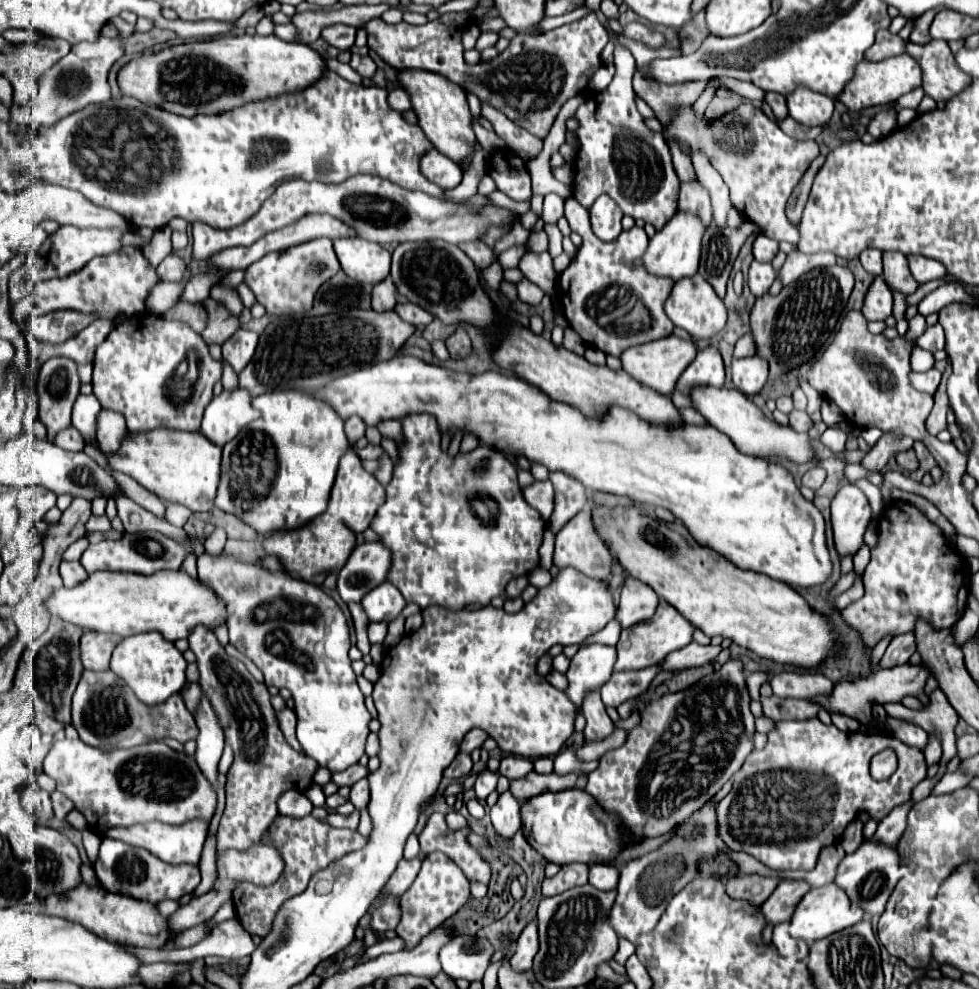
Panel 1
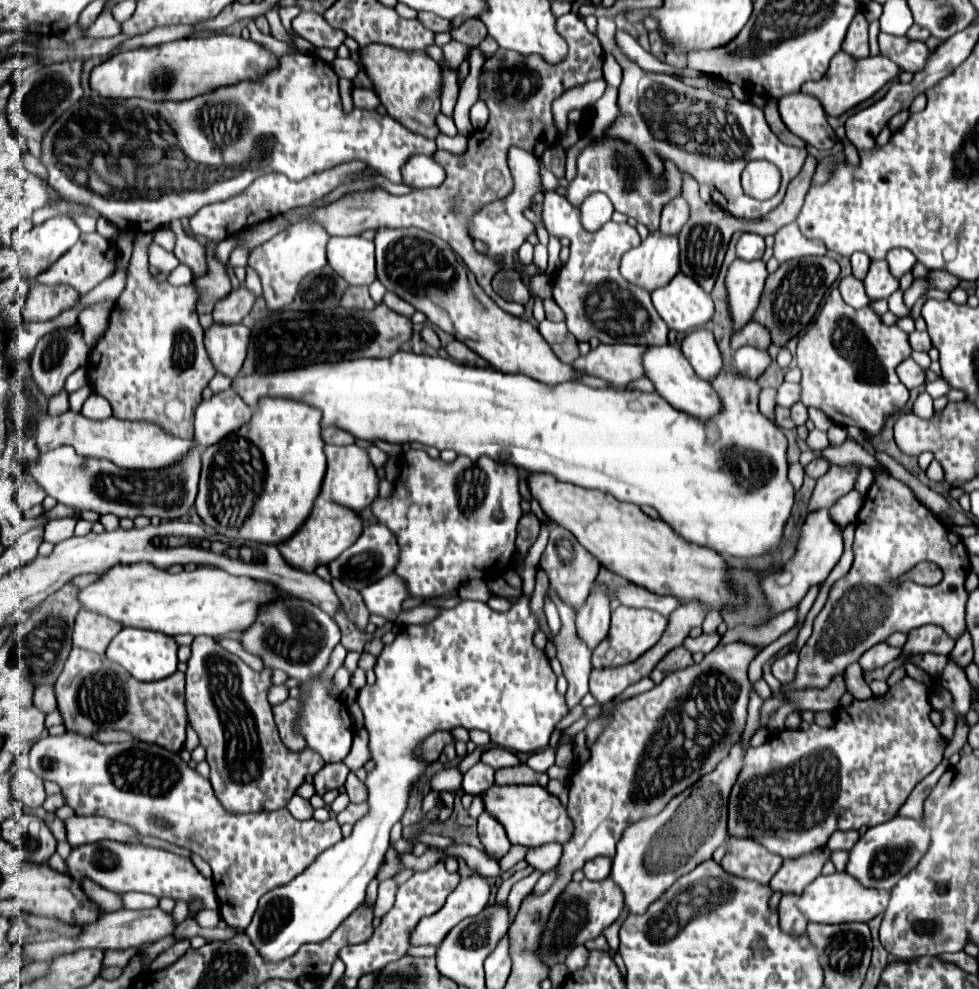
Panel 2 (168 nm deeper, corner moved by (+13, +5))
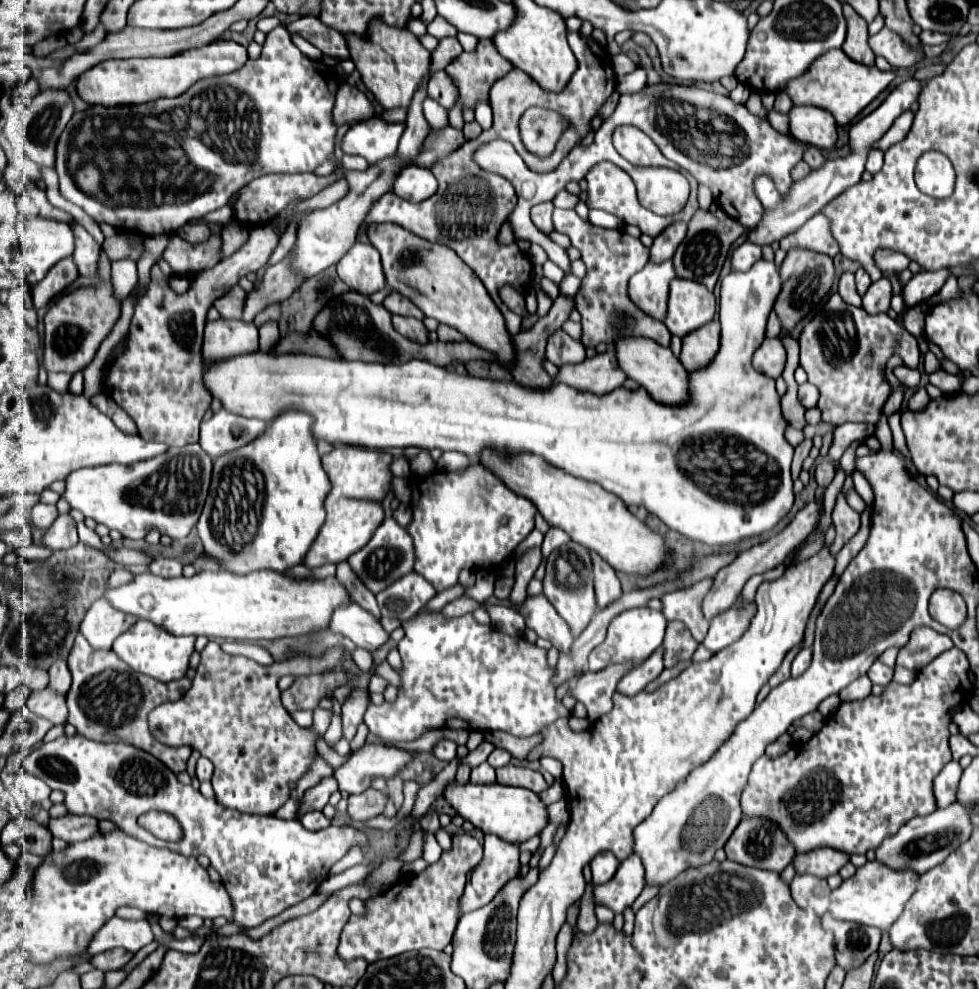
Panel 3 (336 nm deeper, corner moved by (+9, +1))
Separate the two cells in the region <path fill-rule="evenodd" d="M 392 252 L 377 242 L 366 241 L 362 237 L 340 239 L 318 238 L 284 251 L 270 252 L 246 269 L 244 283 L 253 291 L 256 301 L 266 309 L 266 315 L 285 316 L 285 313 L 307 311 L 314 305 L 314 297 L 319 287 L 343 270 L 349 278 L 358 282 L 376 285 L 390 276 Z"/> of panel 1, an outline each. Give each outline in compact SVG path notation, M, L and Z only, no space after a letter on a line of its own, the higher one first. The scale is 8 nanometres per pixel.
M344 237L332 240L341 270L358 282L376 285L390 276L392 252L377 242L362 237Z
M312 239L284 251L270 252L246 269L244 283L253 291L256 301L266 309L266 315L285 316L285 313L307 311L314 305L319 287L341 270L331 239Z

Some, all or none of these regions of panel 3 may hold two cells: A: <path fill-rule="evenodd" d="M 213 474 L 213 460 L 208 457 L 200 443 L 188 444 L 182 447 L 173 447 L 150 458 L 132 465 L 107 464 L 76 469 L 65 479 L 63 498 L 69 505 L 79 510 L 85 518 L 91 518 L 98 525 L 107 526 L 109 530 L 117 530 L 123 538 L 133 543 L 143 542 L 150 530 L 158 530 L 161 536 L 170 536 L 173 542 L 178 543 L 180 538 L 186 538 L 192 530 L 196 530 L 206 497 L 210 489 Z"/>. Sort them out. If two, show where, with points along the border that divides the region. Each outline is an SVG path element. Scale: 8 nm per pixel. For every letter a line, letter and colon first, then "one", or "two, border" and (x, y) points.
A: one

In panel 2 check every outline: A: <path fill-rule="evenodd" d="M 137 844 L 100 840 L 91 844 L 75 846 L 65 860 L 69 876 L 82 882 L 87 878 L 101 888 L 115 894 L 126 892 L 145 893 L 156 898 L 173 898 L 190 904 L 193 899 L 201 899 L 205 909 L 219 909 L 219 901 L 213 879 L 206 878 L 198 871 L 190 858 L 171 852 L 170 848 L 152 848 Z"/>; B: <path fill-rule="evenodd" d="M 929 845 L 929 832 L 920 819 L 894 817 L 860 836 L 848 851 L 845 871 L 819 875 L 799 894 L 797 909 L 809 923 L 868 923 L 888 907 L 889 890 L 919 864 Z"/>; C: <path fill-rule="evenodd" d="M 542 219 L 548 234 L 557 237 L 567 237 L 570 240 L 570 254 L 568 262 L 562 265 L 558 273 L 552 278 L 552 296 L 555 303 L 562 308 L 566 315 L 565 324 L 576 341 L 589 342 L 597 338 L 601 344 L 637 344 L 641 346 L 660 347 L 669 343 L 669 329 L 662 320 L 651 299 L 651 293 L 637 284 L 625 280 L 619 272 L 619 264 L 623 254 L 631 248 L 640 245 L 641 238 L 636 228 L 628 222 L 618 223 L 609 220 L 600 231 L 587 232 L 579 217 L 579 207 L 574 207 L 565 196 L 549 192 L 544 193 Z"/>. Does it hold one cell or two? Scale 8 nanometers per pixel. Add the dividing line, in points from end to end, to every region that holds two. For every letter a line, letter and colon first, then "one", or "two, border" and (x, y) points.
A: one
B: two, border (845, 870), (863, 887), (888, 891)
C: one

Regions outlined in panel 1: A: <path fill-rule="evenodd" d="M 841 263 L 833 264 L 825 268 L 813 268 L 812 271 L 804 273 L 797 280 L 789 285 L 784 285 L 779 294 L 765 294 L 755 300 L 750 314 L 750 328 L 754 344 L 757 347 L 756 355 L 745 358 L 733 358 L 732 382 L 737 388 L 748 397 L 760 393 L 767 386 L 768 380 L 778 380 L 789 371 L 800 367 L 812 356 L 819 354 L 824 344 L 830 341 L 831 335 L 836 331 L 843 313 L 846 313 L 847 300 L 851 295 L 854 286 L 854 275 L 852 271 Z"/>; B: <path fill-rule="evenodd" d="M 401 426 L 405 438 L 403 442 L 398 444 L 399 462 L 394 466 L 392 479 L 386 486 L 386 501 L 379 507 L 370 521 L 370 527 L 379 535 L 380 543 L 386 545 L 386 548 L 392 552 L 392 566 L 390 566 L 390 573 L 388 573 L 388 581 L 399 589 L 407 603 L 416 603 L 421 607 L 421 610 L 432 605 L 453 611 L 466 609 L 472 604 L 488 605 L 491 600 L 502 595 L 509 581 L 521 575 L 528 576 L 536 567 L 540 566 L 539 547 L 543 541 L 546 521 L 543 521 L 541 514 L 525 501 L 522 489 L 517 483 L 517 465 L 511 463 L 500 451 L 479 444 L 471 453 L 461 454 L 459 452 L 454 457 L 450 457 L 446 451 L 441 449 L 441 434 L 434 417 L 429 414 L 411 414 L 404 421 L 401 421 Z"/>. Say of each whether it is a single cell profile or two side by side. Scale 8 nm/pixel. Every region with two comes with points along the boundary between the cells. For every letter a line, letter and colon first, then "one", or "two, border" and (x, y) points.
A: two, border (755, 355), (761, 356), (768, 363), (768, 379)
B: one

